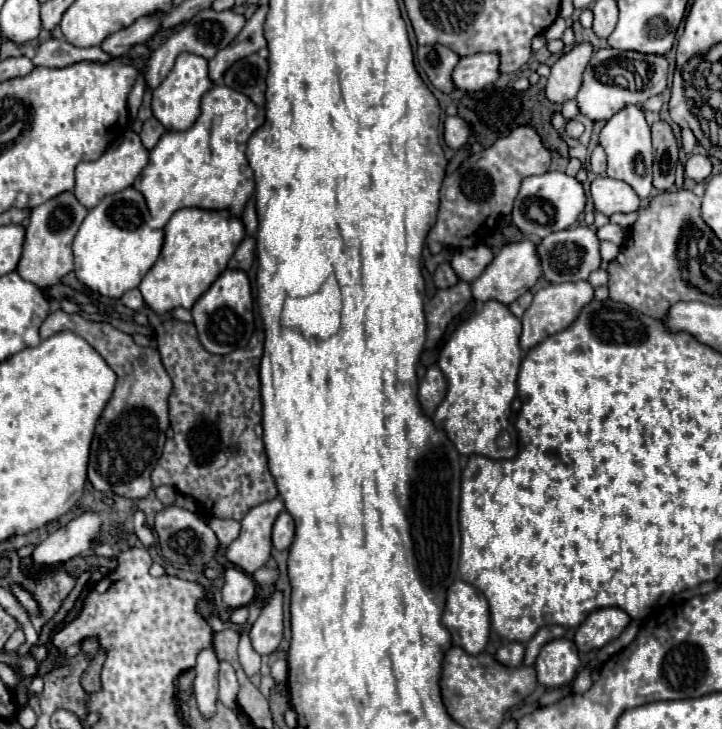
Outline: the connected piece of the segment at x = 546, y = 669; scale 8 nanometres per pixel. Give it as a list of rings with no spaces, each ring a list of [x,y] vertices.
[[[552,639],[536,659],[538,683],[544,687],[564,687],[574,681],[580,667],[576,645],[570,639]]]

